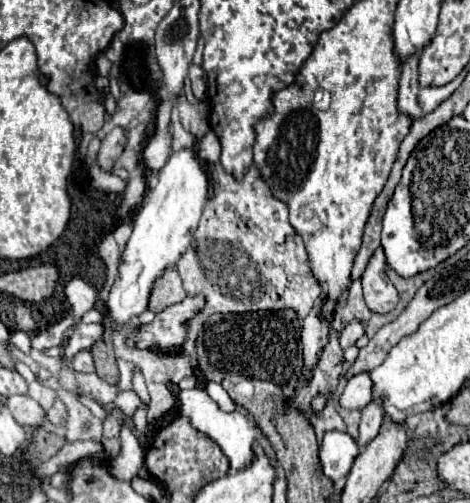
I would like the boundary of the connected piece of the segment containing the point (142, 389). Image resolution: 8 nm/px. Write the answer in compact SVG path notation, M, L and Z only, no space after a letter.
M135 370L133 376L135 376L135 378L133 378L133 390L141 396L143 402L149 402L149 394L147 394L147 386L145 386L145 380L143 380L141 370Z

